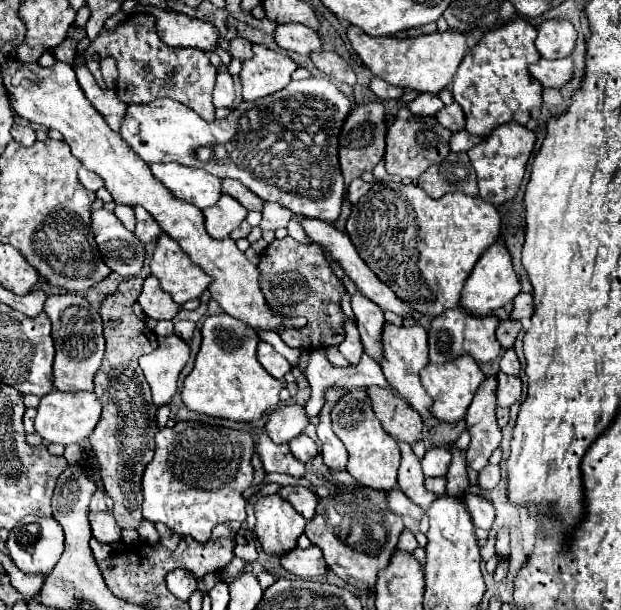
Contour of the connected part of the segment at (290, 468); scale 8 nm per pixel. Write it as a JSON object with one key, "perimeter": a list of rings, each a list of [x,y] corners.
{"perimeter":[[[265,433],[257,435],[257,451],[265,473],[285,473],[295,479],[305,477],[305,463],[297,461],[289,451],[289,445],[275,445]]]}

